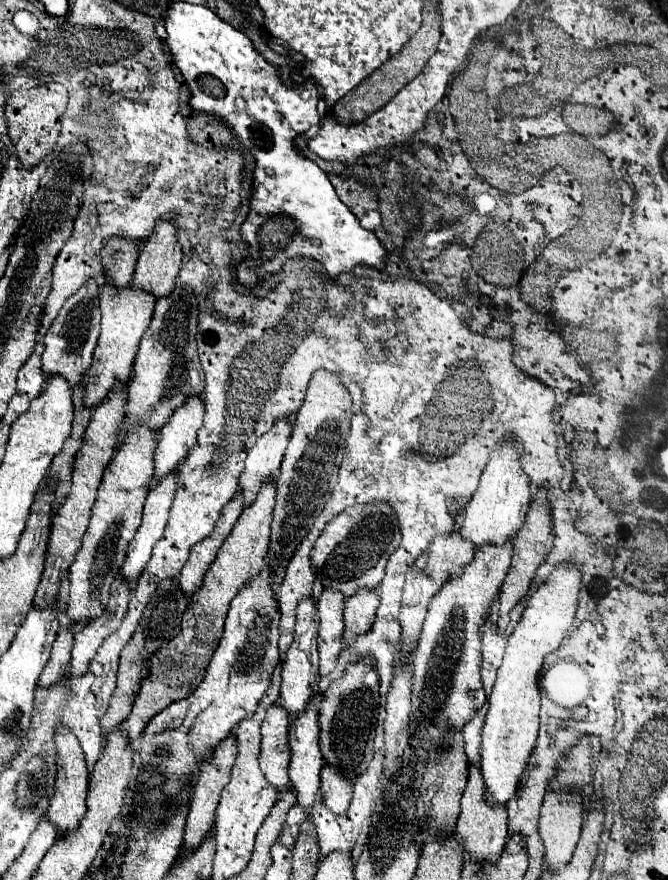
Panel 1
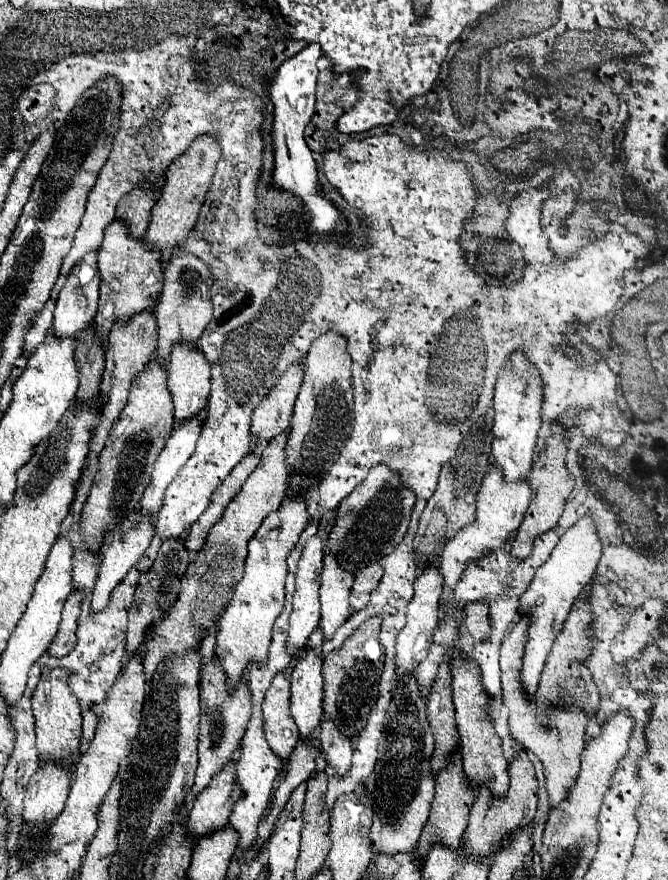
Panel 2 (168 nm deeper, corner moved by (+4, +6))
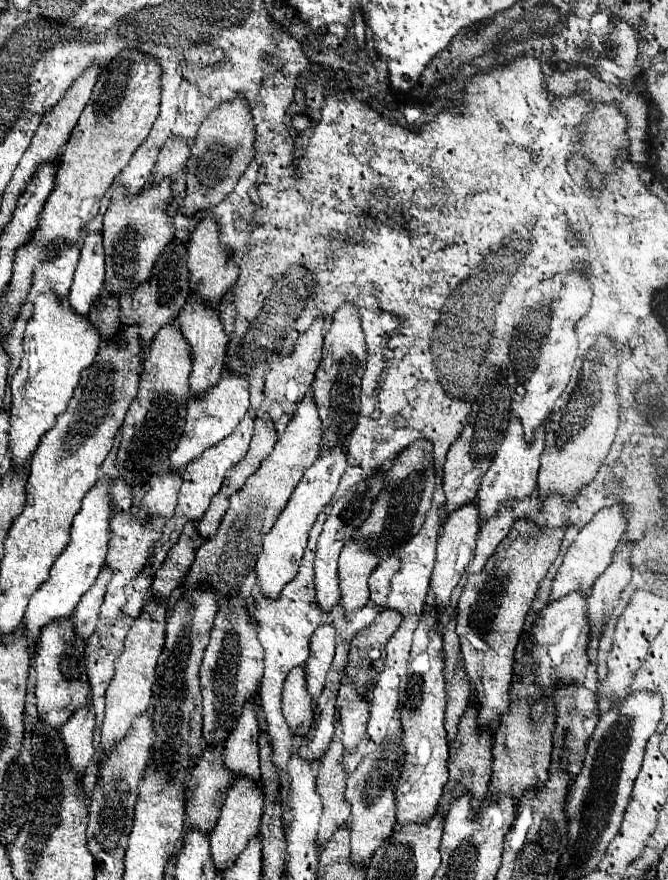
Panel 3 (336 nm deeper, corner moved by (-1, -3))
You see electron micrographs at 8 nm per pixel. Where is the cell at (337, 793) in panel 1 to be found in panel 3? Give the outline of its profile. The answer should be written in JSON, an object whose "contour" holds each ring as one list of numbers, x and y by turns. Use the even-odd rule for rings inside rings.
{"contour":[[345,675,341,681,339,695,337,695,337,715,343,727,345,753,355,753,357,743,365,737,369,711,367,711,367,701,357,695,355,685,351,685,345,679]]}

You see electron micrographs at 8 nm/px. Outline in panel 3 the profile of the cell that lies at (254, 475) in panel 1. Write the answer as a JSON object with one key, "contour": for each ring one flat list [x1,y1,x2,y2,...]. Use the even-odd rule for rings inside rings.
{"contour":[[321,317,315,319,313,325,307,329,307,333,297,339,293,353,287,355,281,361,275,361,273,369,269,369,269,373,267,373,263,395,265,395,265,399,269,399,273,403,279,403,283,407,283,413,289,415,289,417,297,411,297,405,303,401,305,393,311,393,311,383,313,383,313,377,315,377,315,369,319,367,319,361,321,361,321,345,323,345,325,329,327,329,325,321]]}

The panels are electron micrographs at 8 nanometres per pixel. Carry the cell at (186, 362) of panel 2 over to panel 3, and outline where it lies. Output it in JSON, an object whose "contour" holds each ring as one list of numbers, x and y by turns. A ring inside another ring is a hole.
{"contour":[[189,297,187,303,183,305,183,309,177,317,177,323,181,327,181,335,191,345,189,351,191,351,191,357,193,357,193,369,191,369,191,375,189,375,189,389,191,389,193,397,201,397,201,393,205,393,205,389,211,389,221,379,221,373,223,373,223,367,225,367,225,351,227,351,229,337,221,329,219,311,209,309,205,303,201,303,193,297]]}

